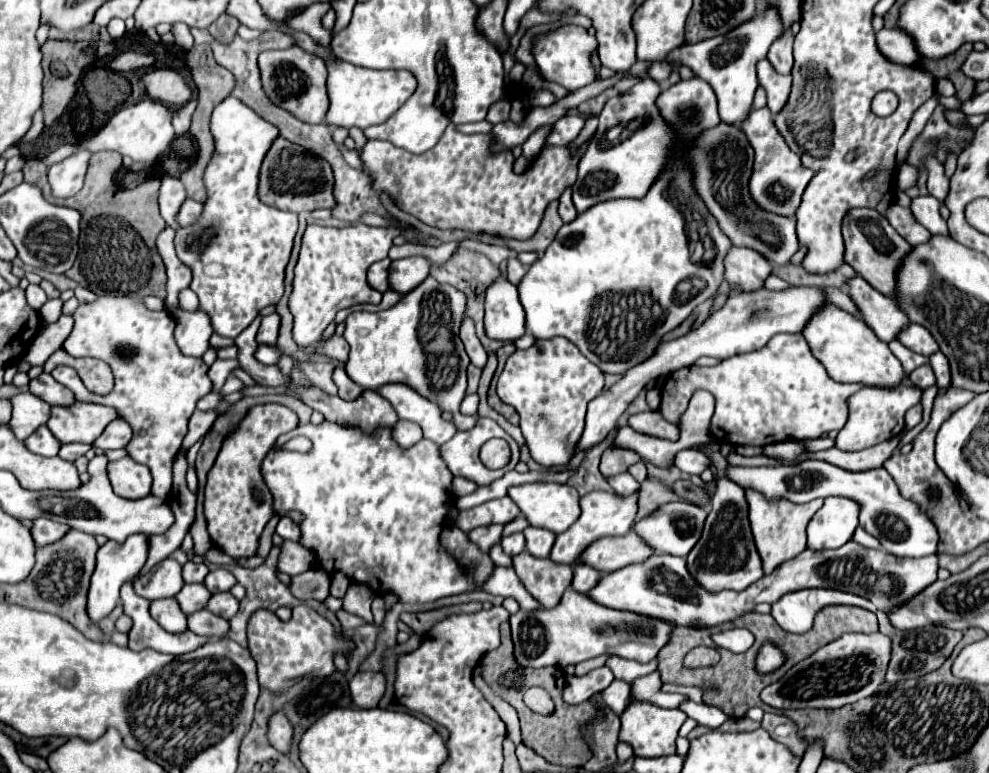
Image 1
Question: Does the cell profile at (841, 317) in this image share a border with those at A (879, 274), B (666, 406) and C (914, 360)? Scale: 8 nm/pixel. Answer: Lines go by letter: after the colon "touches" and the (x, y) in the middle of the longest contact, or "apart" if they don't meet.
A: apart
B: touches (824, 365)
C: touches (897, 358)

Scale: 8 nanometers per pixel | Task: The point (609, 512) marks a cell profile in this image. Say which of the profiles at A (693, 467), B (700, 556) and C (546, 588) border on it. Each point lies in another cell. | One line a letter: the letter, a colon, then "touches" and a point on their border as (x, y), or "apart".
A: apart
B: apart
C: touches (560, 563)

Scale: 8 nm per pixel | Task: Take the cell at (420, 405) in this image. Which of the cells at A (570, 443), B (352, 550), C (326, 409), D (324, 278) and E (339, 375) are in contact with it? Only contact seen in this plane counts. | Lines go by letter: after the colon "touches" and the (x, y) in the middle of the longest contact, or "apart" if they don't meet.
A: apart
B: touches (432, 441)
C: touches (390, 404)
D: apart
E: apart

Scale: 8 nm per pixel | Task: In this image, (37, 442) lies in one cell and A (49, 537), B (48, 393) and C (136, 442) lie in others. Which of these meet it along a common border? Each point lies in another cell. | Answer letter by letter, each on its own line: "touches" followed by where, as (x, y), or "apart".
A: apart
B: apart
C: apart

